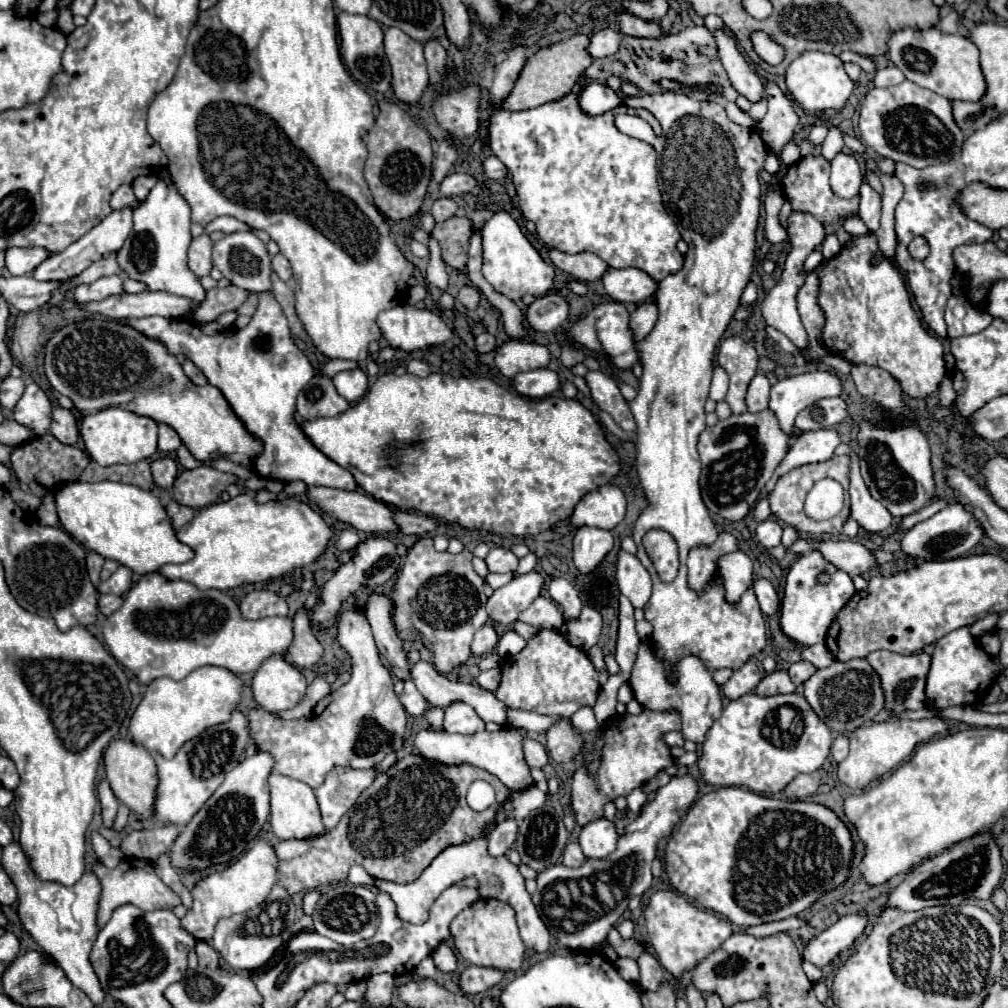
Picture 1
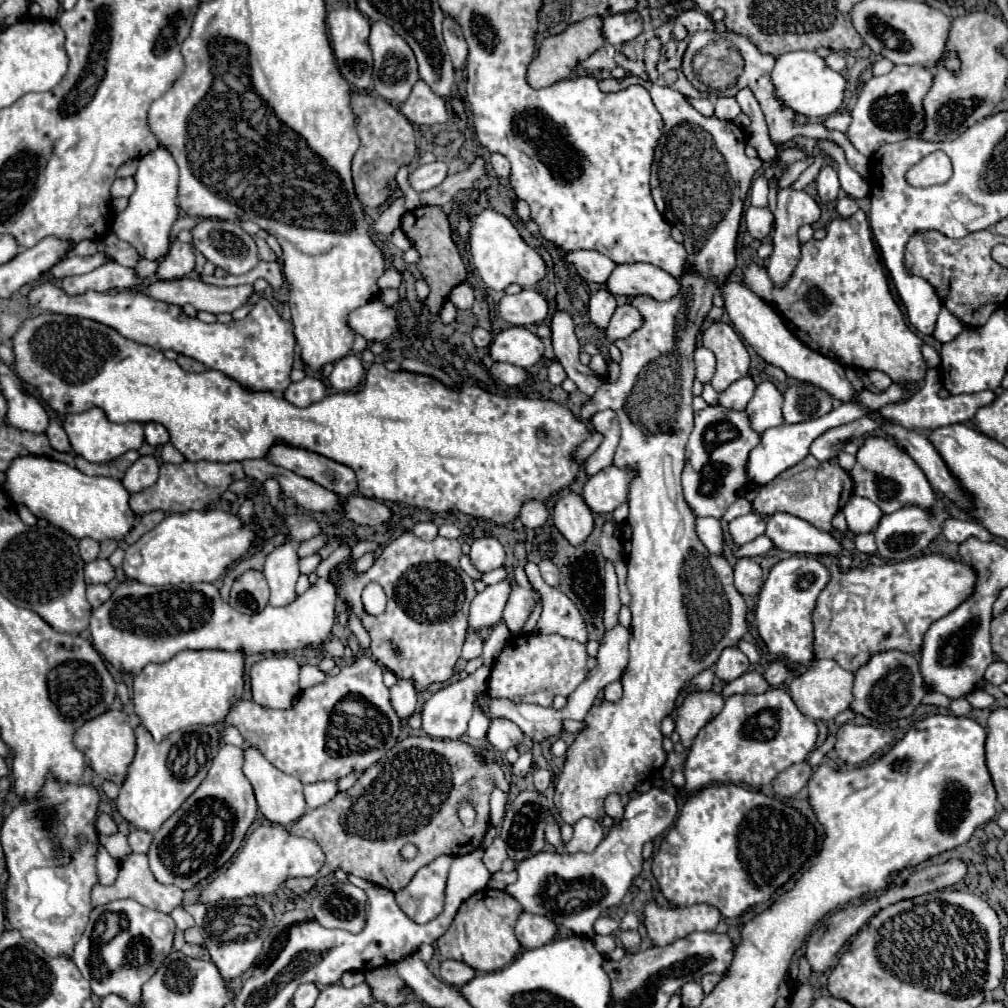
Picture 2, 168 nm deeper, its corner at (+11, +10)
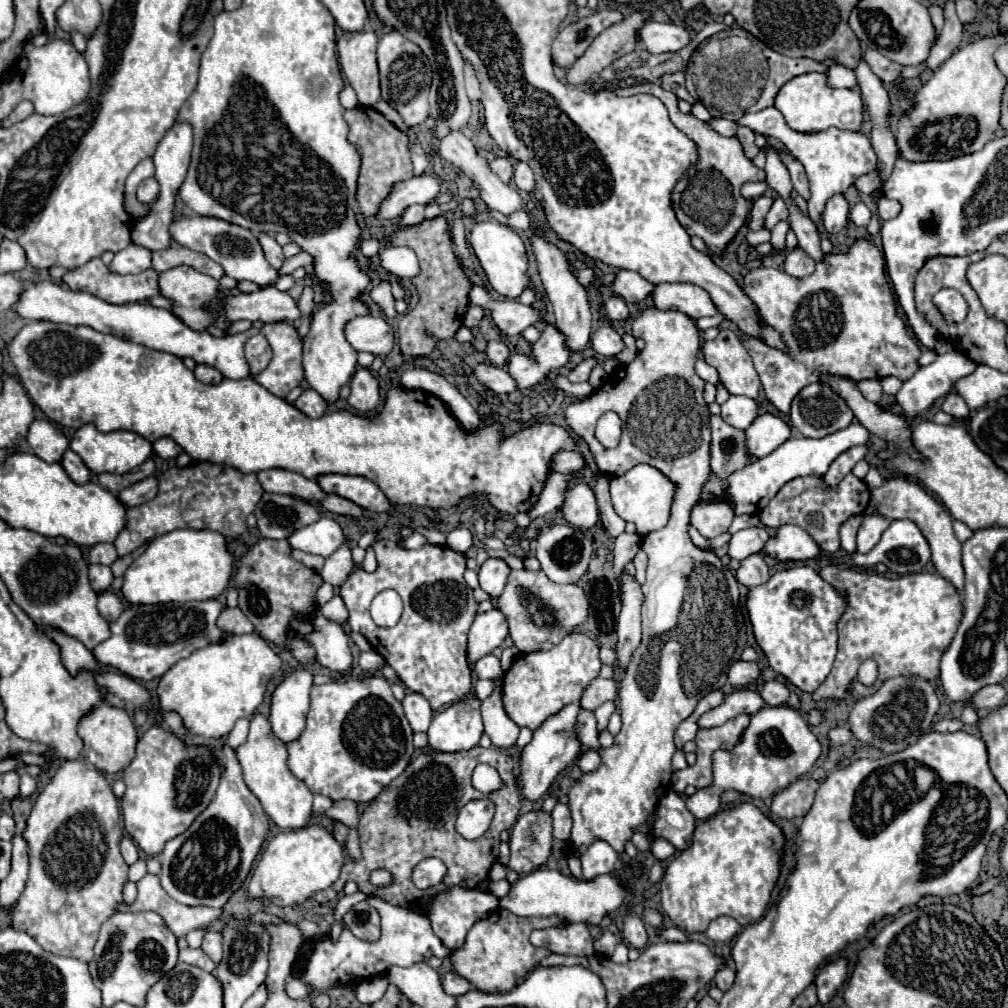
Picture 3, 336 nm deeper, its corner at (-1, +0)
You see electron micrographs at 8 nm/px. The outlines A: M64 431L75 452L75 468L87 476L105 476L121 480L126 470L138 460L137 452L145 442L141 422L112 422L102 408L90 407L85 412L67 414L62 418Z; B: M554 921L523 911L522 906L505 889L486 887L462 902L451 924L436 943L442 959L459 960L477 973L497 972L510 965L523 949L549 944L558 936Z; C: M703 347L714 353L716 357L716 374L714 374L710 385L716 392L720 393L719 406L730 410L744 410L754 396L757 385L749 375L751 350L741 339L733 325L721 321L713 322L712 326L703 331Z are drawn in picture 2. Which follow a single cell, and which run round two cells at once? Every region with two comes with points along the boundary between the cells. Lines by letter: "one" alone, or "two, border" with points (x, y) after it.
A: two, border (136, 451), (131, 449), (102, 462), (89, 461), (82, 455), (75, 455)
B: two, border (523, 911), (513, 925), (513, 933), (522, 949)
C: two, border (747, 375), (739, 377), (720, 393)

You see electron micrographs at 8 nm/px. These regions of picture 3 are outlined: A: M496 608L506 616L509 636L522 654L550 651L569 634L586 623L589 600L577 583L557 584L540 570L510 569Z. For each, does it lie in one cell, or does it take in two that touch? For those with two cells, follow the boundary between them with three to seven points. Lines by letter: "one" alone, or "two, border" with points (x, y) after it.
A: one

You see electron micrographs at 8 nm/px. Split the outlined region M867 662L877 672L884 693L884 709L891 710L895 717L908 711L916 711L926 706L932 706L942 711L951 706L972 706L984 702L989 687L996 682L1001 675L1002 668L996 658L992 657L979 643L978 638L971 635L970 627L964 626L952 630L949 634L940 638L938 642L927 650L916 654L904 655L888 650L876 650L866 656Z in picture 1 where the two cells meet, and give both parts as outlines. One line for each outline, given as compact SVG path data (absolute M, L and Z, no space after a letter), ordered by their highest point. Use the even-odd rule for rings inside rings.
M964 626L952 630L940 638L930 650L931 663L926 678L926 696L930 706L942 711L951 706L972 706L984 702L989 687L1001 675L1002 668L971 635L970 627Z
M876 650L866 656L867 662L877 672L884 693L884 709L891 710L895 717L908 711L916 711L929 706L926 696L926 678L931 663L931 652L924 650L916 654L904 655L888 650Z

